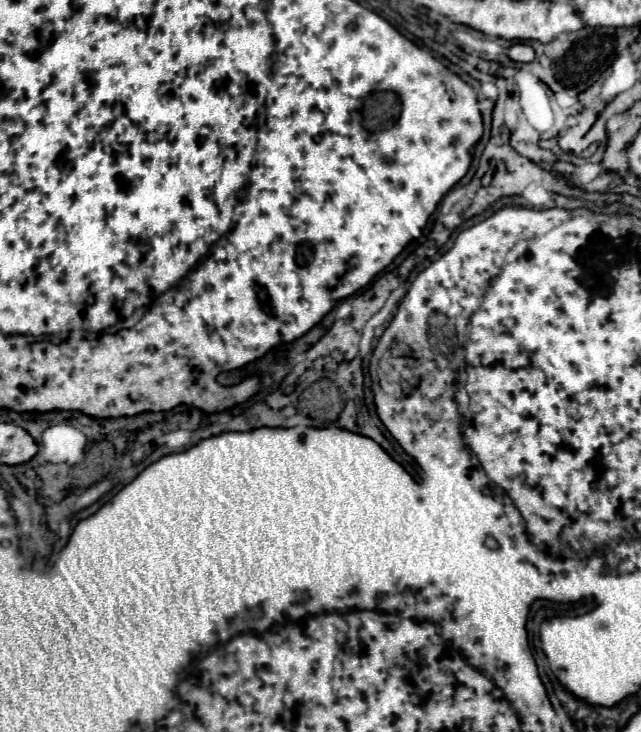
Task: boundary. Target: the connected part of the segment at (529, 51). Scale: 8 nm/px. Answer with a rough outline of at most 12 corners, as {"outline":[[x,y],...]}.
{"outline":[[524,43],[508,47],[508,57],[516,63],[534,59],[534,49]]}

